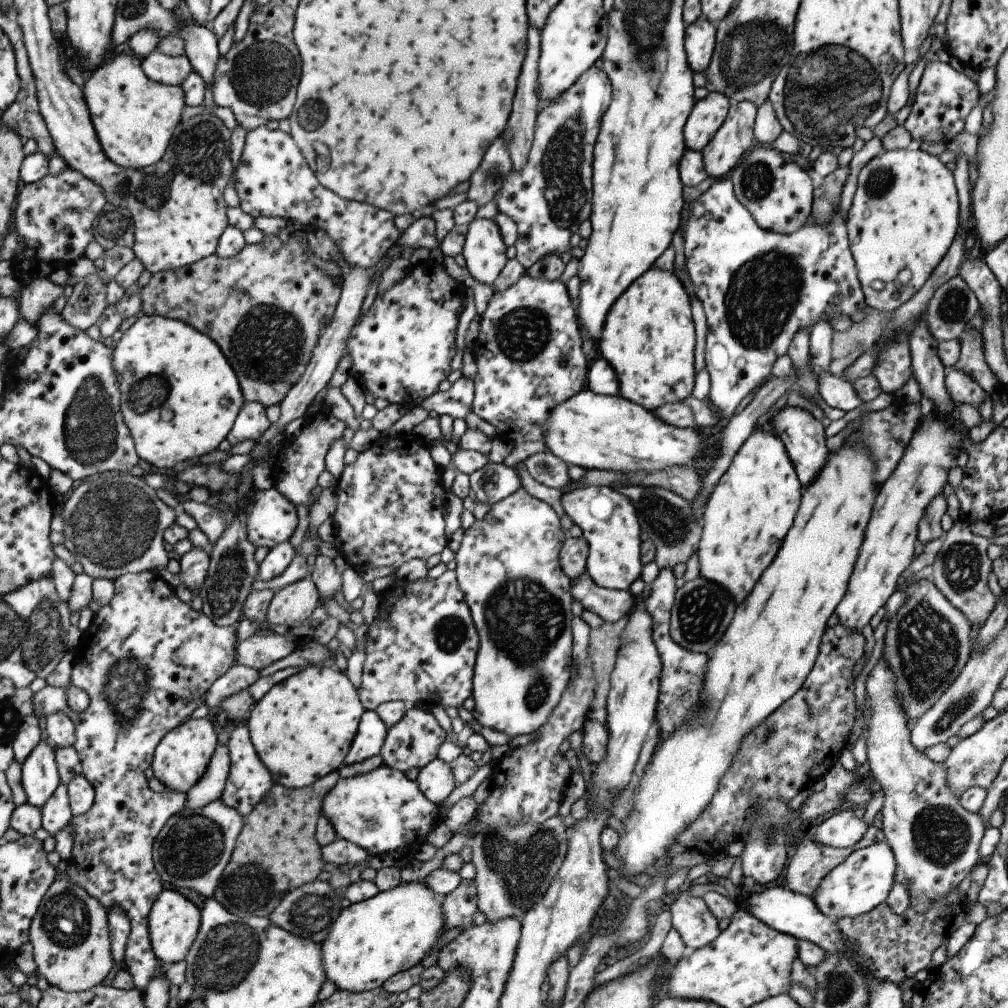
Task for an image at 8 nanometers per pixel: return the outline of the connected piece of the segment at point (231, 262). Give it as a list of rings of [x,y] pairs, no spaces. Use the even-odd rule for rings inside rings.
[[[277,234],[264,235],[263,239],[254,244],[246,244],[245,248],[234,257],[223,259],[219,255],[211,255],[207,258],[198,260],[197,263],[190,264],[189,267],[181,267],[174,271],[161,271],[154,273],[150,282],[141,289],[143,299],[143,312],[149,315],[163,315],[171,319],[179,319],[193,325],[201,332],[207,333],[226,353],[230,363],[234,365],[238,376],[241,378],[242,389],[246,402],[253,401],[261,403],[264,407],[278,405],[285,398],[287,391],[290,390],[299,379],[302,378],[303,371],[306,370],[307,363],[310,362],[312,350],[315,348],[320,329],[325,328],[329,322],[327,319],[334,312],[339,295],[341,278],[332,278],[323,273],[321,269],[315,267],[307,256],[310,254],[310,248],[306,241],[290,235],[287,242],[282,242]]]

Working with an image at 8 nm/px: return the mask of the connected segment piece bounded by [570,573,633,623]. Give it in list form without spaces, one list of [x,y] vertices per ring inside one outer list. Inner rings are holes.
[[[586,573],[571,579],[572,600],[581,603],[583,610],[597,614],[605,622],[615,622],[633,610],[633,598],[629,591],[604,589],[597,586]]]

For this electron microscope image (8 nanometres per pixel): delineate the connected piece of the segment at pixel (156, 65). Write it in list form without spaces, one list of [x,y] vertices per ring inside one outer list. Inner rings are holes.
[[[155,49],[147,58],[141,59],[143,70],[152,81],[166,85],[182,85],[194,71],[189,57],[172,57]]]

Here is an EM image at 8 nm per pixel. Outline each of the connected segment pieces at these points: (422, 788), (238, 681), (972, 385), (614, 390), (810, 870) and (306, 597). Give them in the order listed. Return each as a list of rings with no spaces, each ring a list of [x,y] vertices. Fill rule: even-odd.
[[[437,758],[418,770],[416,783],[419,792],[434,804],[445,800],[456,786],[449,765]]]
[[[235,664],[211,687],[206,705],[212,712],[216,711],[216,706],[219,706],[227,697],[233,696],[253,684],[258,679],[258,672],[259,670],[256,668]]]
[[[949,370],[945,373],[944,385],[950,399],[957,405],[965,403],[978,408],[986,397],[986,393],[973,378],[960,370]]]
[[[592,356],[587,367],[585,384],[589,390],[598,395],[618,395],[617,375],[603,357]]]
[[[812,831],[800,838],[795,853],[784,868],[779,883],[789,890],[810,897],[815,887],[828,872],[841,864],[855,848],[833,848],[817,844],[812,839]]]
[[[307,575],[298,581],[276,590],[269,601],[265,620],[269,624],[287,624],[289,628],[297,622],[306,622],[318,606],[316,586]]]

